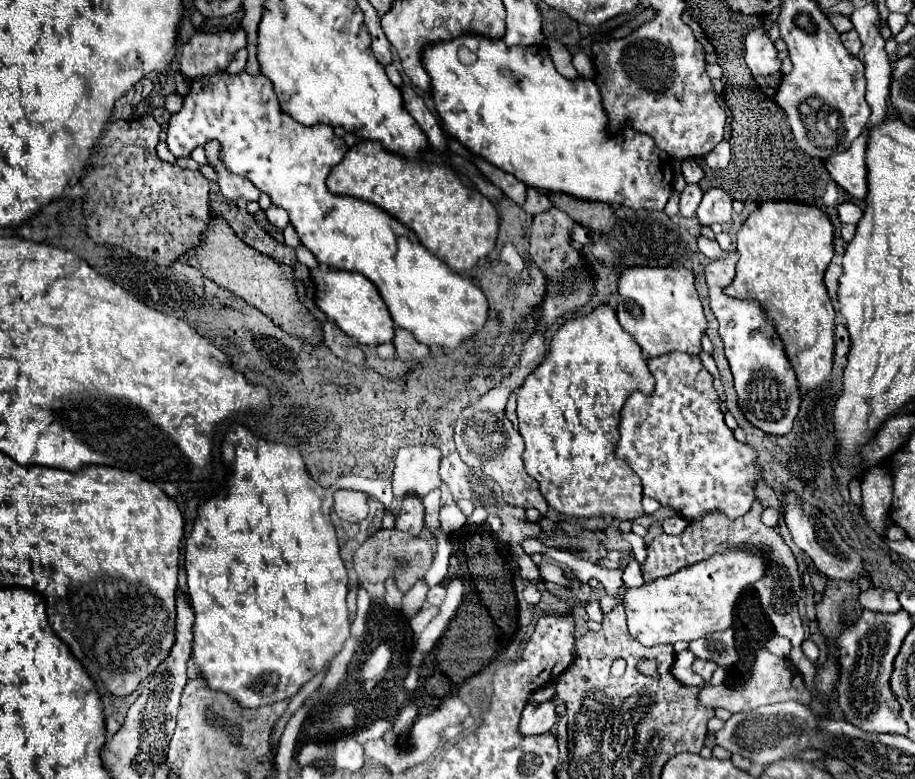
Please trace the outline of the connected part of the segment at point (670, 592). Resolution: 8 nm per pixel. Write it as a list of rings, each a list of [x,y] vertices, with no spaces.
[[[724,551],[696,565],[684,567],[674,575],[628,589],[622,605],[628,617],[628,631],[642,645],[662,645],[676,641],[694,641],[712,631],[722,631],[732,625],[734,607],[740,593],[756,583],[766,571],[768,559],[754,551]]]

